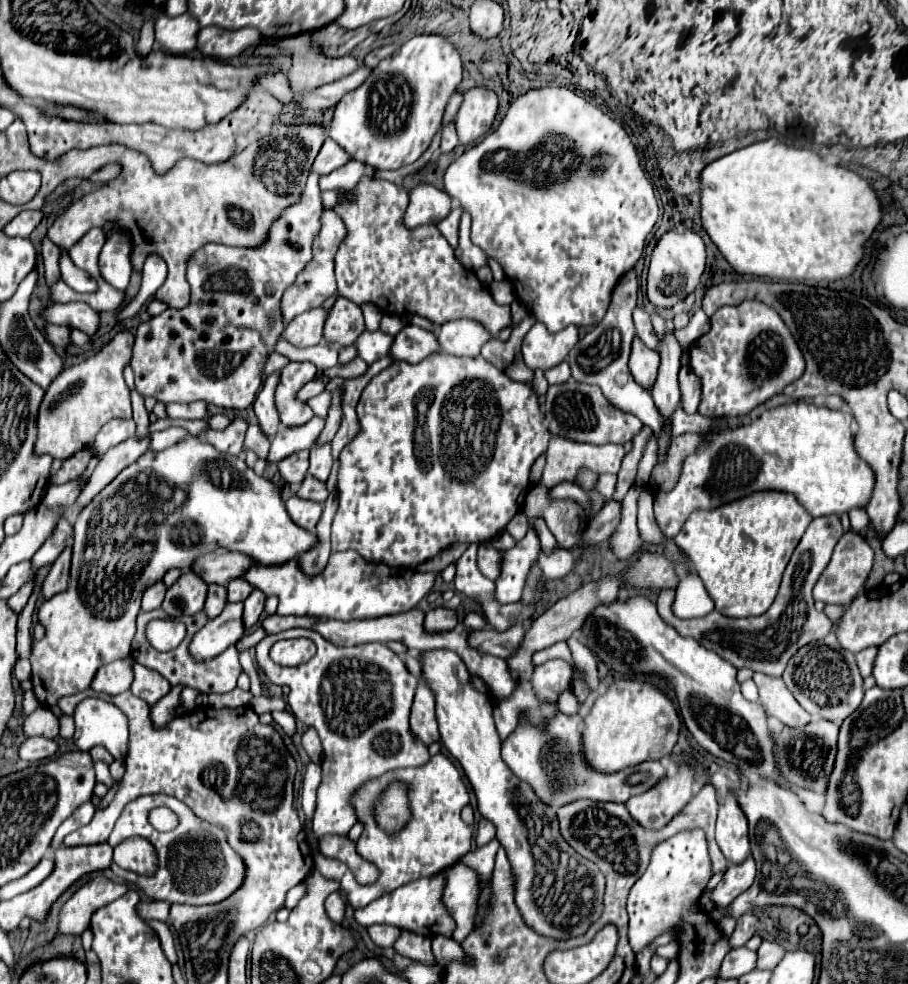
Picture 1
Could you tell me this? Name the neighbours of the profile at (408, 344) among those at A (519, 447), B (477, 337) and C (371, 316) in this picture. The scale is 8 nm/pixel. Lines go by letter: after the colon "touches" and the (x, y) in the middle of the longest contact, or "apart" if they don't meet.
A: touches (417, 362)
B: touches (438, 343)
C: apart

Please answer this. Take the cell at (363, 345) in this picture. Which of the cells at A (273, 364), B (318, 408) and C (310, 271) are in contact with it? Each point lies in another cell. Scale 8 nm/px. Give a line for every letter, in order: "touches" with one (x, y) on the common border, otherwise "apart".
A: apart
B: apart
C: apart

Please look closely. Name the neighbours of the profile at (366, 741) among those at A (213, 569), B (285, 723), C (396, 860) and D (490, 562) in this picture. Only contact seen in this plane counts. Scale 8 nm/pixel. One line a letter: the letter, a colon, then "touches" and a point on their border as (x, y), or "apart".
A: apart
B: touches (292, 713)
C: touches (359, 787)
D: apart

